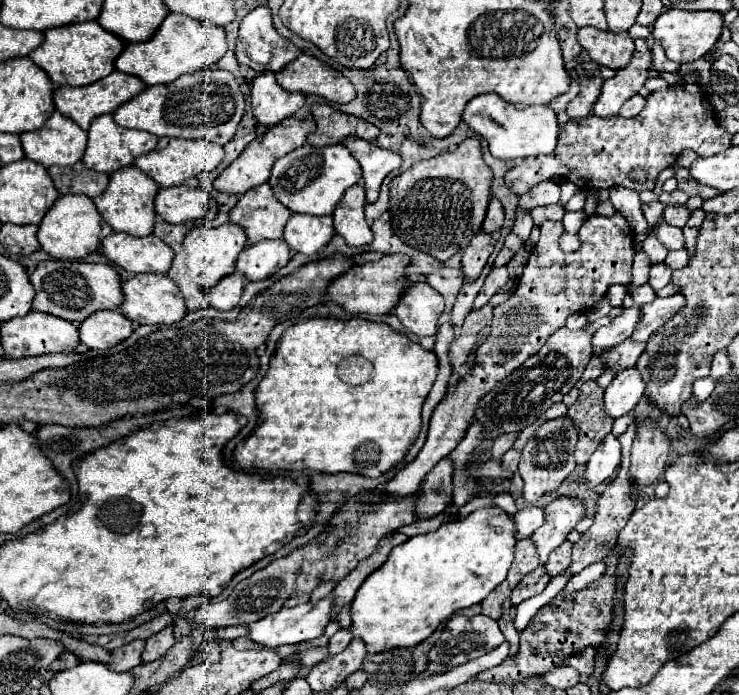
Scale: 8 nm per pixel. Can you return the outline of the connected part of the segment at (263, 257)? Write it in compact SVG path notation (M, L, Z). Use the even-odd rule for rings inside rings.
M263 240L243 248L237 258L237 270L249 280L265 280L279 272L291 260L291 250L283 240Z

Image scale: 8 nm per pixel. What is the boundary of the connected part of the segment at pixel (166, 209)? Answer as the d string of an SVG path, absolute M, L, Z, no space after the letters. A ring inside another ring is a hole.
M161 188L155 196L157 214L169 224L183 224L187 220L213 220L217 214L217 204L205 194L203 188Z

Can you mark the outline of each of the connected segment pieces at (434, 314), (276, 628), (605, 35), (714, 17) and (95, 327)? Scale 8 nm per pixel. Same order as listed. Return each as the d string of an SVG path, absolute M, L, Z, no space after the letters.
M415 282L393 314L415 336L435 336L439 316L443 314L443 298L427 282Z
M327 594L323 600L319 602L307 602L307 604L299 604L295 608L281 608L277 614L273 616L265 616L259 622L251 622L249 626L249 638L261 646L269 646L269 648L277 648L283 644L301 644L301 642L309 642L319 638L327 624L331 622L331 612L333 612L333 602L335 594Z
M579 28L577 42L593 62L597 62L599 66L607 66L611 70L625 68L635 52L635 44L629 32L615 34L609 30L601 32L595 28Z
M669 8L657 18L651 36L661 42L669 60L685 64L703 58L719 40L721 30L723 30L723 16L717 12L685 12L679 8Z
M103 310L87 318L87 322L81 322L79 334L87 348L107 350L133 334L133 322L119 310Z

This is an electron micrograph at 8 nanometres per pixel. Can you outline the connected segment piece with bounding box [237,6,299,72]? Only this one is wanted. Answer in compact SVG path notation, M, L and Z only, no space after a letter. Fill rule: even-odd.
M267 6L251 10L241 20L237 42L251 62L263 64L265 70L271 72L281 72L289 62L297 58L299 52L295 44L277 34L273 28L271 10Z

